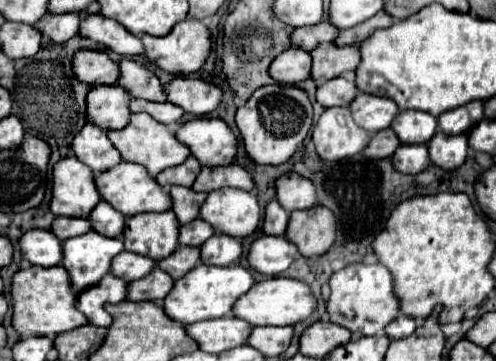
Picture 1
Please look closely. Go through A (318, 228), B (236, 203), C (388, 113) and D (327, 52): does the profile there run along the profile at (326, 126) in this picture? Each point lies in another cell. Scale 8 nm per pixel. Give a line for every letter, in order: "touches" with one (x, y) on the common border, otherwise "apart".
A: apart
B: apart
C: touches (357, 123)
D: apart

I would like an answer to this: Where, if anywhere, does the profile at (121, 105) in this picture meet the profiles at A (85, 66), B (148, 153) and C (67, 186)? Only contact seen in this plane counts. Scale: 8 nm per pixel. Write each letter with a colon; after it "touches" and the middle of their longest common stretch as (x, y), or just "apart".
A: touches (105, 84)
B: touches (123, 127)
C: apart

